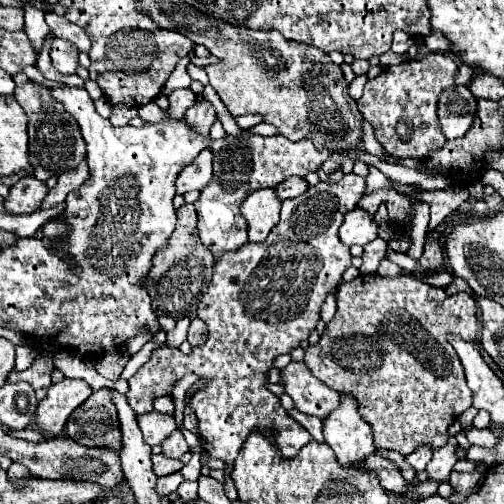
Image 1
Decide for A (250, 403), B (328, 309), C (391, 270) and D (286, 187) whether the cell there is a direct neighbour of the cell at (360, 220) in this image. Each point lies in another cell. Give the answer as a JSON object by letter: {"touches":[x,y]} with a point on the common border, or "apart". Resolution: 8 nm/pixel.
{"A":{"touches":[340,227]},"B":"apart","C":"apart","D":"apart"}

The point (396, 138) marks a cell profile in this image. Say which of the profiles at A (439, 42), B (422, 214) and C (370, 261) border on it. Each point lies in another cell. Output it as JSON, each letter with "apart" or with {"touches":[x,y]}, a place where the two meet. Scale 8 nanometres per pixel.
{"A":{"touches":[441,52]},"B":"apart","C":"apart"}

